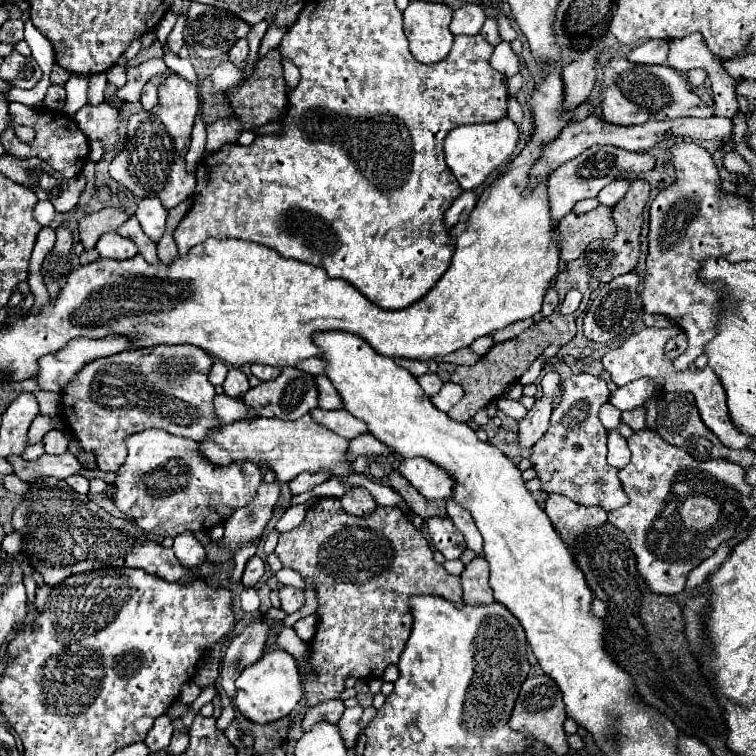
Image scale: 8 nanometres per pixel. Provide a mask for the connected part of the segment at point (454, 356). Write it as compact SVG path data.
M460 349L451 353L451 355L441 355L435 357L437 363L447 361L447 363L455 363L455 365L473 365L479 359L479 355L475 355L471 349Z

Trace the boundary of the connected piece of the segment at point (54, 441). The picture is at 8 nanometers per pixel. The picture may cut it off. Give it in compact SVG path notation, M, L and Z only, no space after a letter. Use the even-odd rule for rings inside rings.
M47 433L43 437L43 447L45 447L45 453L53 453L53 455L59 455L59 453L65 453L67 451L67 437L63 433Z

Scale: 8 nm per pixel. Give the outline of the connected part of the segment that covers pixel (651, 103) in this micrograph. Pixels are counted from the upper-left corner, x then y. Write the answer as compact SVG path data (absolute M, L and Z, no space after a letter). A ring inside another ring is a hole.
M615 57L609 61L609 65L603 69L603 91L601 91L601 117L615 125L639 125L651 119L677 119L677 117L711 117L713 107L705 105L691 89L687 89L687 79L681 77L679 71L675 71L669 65L637 65L627 61L625 57Z

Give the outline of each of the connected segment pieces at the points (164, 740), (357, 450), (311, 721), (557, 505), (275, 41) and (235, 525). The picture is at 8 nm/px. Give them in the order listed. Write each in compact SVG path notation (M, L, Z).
M161 715L161 717L157 717L157 721L155 721L151 733L147 735L145 743L147 743L147 747L149 747L151 751L161 751L161 749L165 749L165 747L169 745L171 735L173 735L171 719L169 719L167 715Z
M363 433L359 437L355 437L349 447L347 447L347 461L353 463L359 455L365 455L365 457L389 457L393 455L395 451L391 447L387 447L385 443L381 443L379 439L371 437L371 433Z
M329 699L329 701L323 701L315 707L309 707L305 713L305 719L303 719L303 731L309 731L319 721L337 723L343 715L343 709L345 709L345 705L341 699Z
M549 495L545 513L569 547L575 543L577 535L591 533L607 521L605 511L599 511L597 507L581 507L563 495Z
M271 25L271 27L269 27L269 31L265 33L265 37L263 37L263 41L261 41L261 47L259 47L259 53L257 53L255 63L251 65L251 69L249 69L249 71L245 74L240 83L252 75L253 71L255 71L257 61L259 61L259 59L261 59L261 57L263 57L267 51L271 51L271 49L277 49L277 47L279 47L279 43L281 43L283 35L287 33L287 29L289 29L289 27L277 27L277 25Z
M261 481L257 495L245 507L239 507L229 521L225 521L225 537L223 543L235 553L239 543L261 539L269 519L273 517L273 507L279 499L281 487L277 483Z

